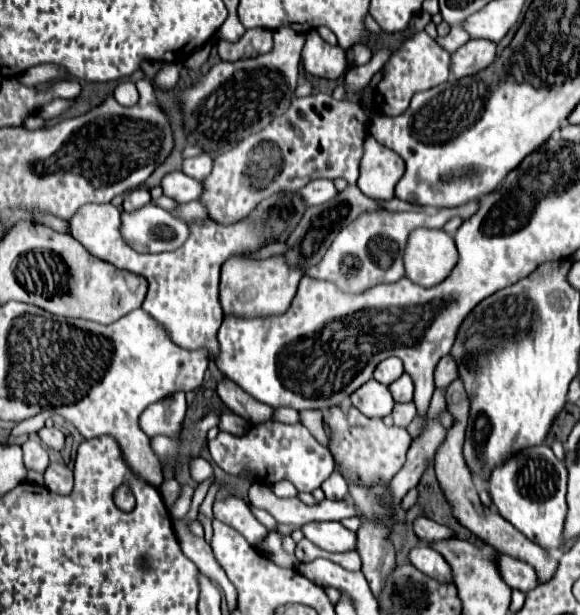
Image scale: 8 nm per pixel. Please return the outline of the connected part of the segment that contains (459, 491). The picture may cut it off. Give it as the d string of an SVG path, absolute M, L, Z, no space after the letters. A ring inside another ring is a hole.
M455 379L447 389L445 389L445 399L449 399L449 413L453 415L453 427L447 429L447 435L445 435L445 443L441 443L441 447L437 449L437 455L435 455L435 475L437 475L437 481L439 481L439 487L447 499L447 503L451 505L451 511L453 511L453 517L463 525L467 527L473 535L477 535L481 541L489 543L491 547L495 547L497 551L501 553L507 553L515 559L521 559L521 561L527 561L529 565L535 567L537 571L537 577L541 583L549 581L557 569L557 561L551 559L547 555L545 549L541 549L539 545L535 545L533 541L529 541L521 531L517 531L509 521L505 521L495 509L489 509L489 507L483 507L483 503L479 501L479 495L473 487L473 481L471 481L471 473L465 465L465 459L463 459L463 439L465 439L465 427L467 427L467 417L469 417L469 397L463 389L463 383L459 379Z

